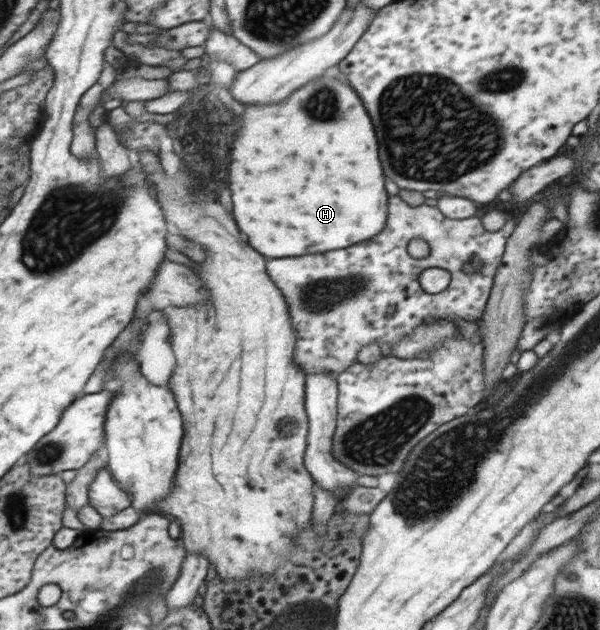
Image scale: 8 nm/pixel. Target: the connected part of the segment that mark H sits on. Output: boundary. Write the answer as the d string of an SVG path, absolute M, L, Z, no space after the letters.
M333 72L323 74L311 82L298 88L289 98L273 104L243 104L236 105L236 114L243 114L239 120L237 136L233 140L231 148L231 164L229 164L229 190L233 200L233 214L237 220L237 226L243 234L247 234L249 244L269 258L287 258L291 256L303 256L303 254L317 254L317 252L329 252L339 248L351 247L353 244L367 243L373 236L379 235L387 222L387 192L385 192L385 178L383 168L379 160L379 146L375 138L375 128L371 124L371 118L367 116L367 109L356 90L343 79L335 77Z

